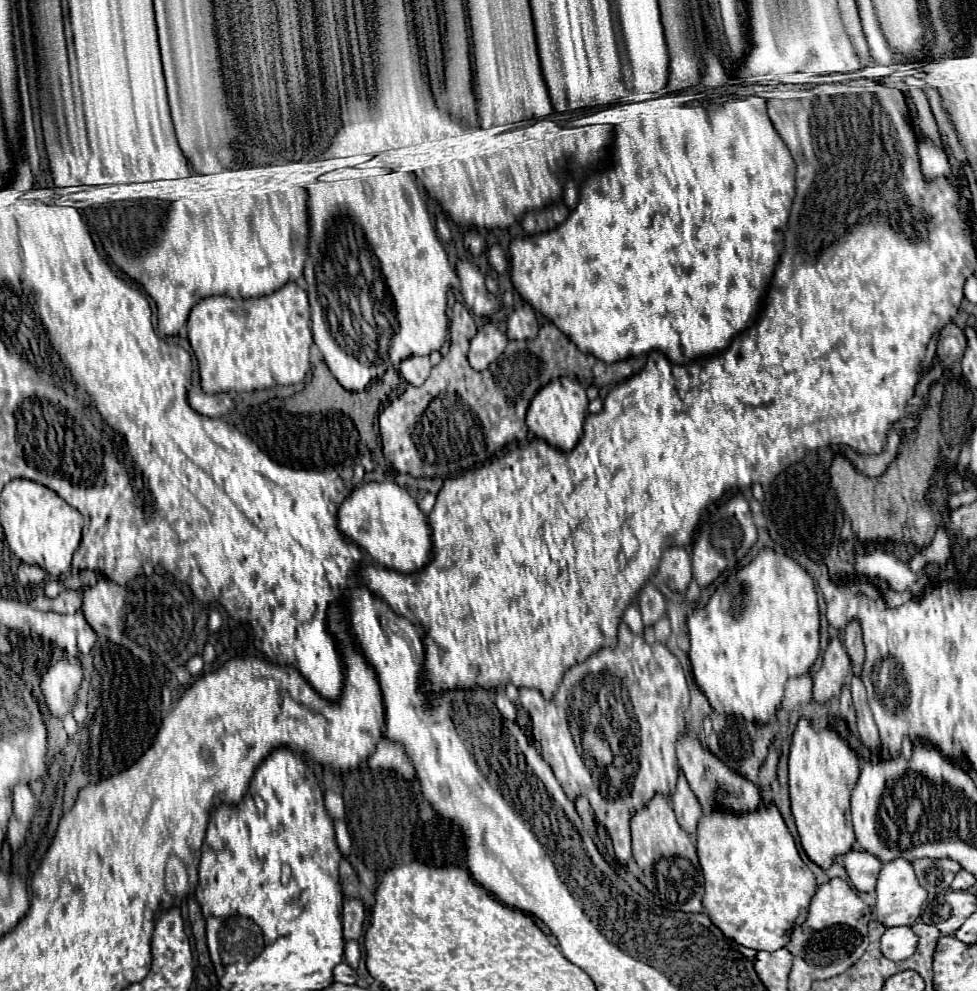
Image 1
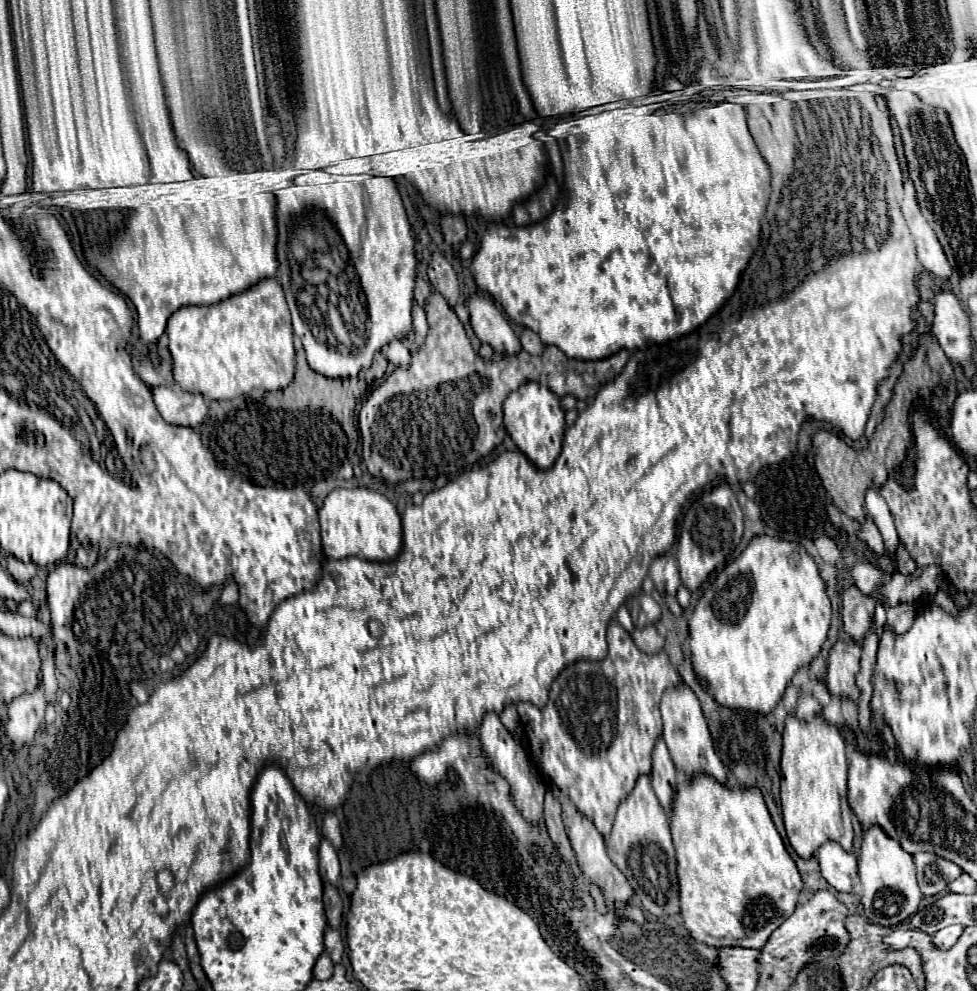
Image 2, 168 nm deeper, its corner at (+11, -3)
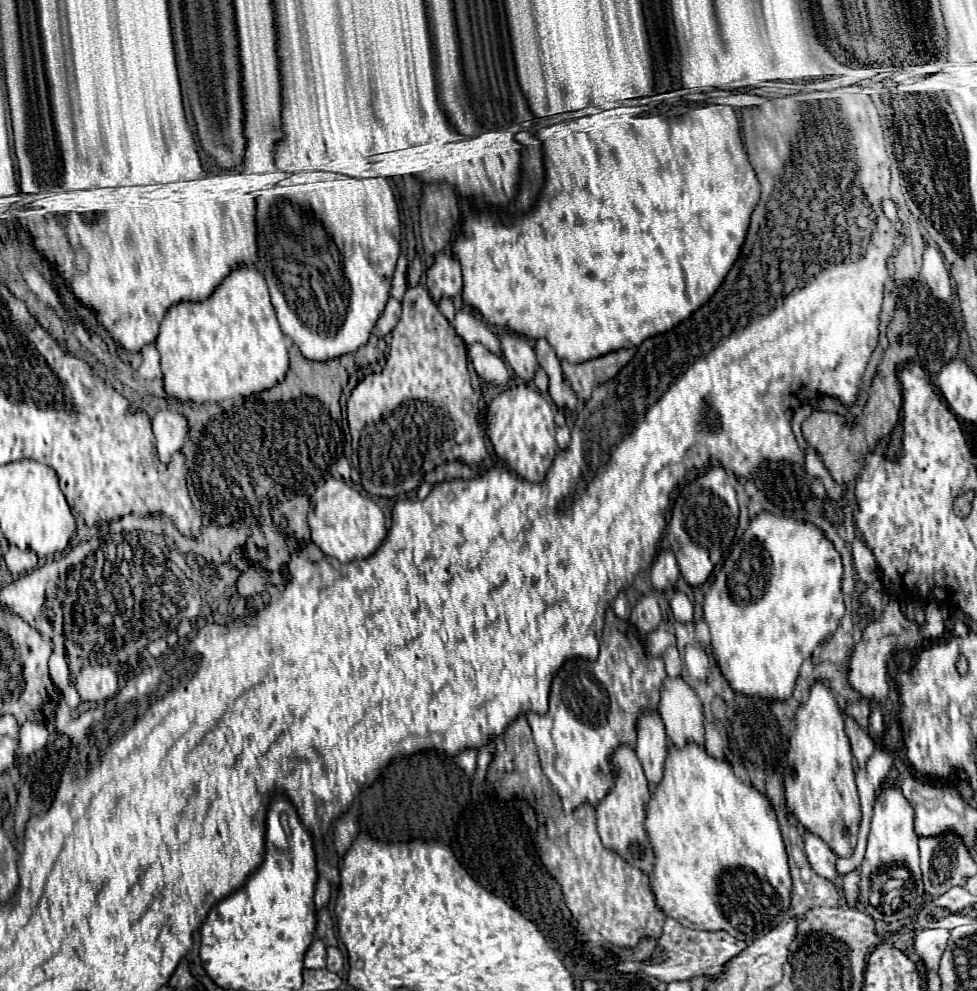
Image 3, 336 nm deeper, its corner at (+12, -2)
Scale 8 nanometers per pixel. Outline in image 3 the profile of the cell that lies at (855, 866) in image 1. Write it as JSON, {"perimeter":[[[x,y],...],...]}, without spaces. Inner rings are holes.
{"perimeter":[[[805,833],[803,839],[805,839],[805,849],[807,849],[807,859],[809,859],[811,867],[815,869],[815,873],[829,881],[835,881],[839,877],[839,873],[835,867],[837,855],[833,853],[833,849],[813,833]]]}

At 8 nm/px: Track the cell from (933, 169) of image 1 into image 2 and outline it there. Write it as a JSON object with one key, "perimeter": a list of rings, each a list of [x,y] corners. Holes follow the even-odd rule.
{"perimeter":[[[906,180],[906,184],[904,184],[902,214],[904,214],[904,220],[906,220],[912,236],[914,236],[918,260],[922,262],[922,266],[928,272],[932,272],[936,278],[948,280],[952,274],[952,268],[948,266],[948,260],[944,258],[944,250],[942,250],[936,234],[932,234],[932,228],[928,226],[928,222],[924,222],[924,218],[920,214],[916,194],[912,190],[910,180]]]}

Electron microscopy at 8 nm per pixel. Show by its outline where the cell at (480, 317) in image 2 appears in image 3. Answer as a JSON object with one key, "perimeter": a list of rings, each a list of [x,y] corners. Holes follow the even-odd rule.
{"perimeter":[[[503,331],[497,337],[501,343],[503,359],[511,365],[515,375],[519,375],[525,381],[531,381],[535,367],[537,367],[537,359],[535,359],[535,353],[533,353],[533,347],[529,345],[529,341],[525,341],[517,333],[509,333],[509,331]]]}

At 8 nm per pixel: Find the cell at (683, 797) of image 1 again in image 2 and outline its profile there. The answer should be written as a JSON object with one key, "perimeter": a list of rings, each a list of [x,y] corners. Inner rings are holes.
{"perimeter":[[[662,738],[656,740],[656,746],[652,752],[650,780],[652,780],[652,788],[654,788],[660,804],[668,812],[672,808],[672,794],[676,788],[676,768],[674,768],[674,762],[672,762]]]}

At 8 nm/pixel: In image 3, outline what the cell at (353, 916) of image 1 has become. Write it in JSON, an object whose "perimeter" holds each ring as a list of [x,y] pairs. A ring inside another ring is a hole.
{"perimeter":[[[327,947],[327,969],[339,973],[343,969],[343,955],[339,947]]]}

